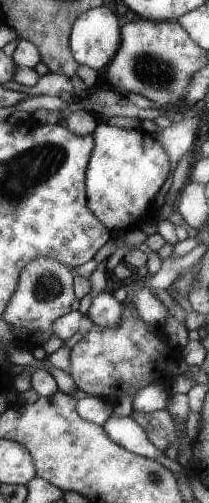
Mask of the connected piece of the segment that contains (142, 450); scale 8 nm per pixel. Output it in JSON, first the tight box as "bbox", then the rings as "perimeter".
{"bbox":[99,412,165,460],"perimeter":[[[111,412],[99,422],[104,426],[107,436],[125,450],[142,457],[151,457],[152,460],[161,455],[165,456],[161,449],[148,441],[144,430],[130,416],[117,417]]]}

